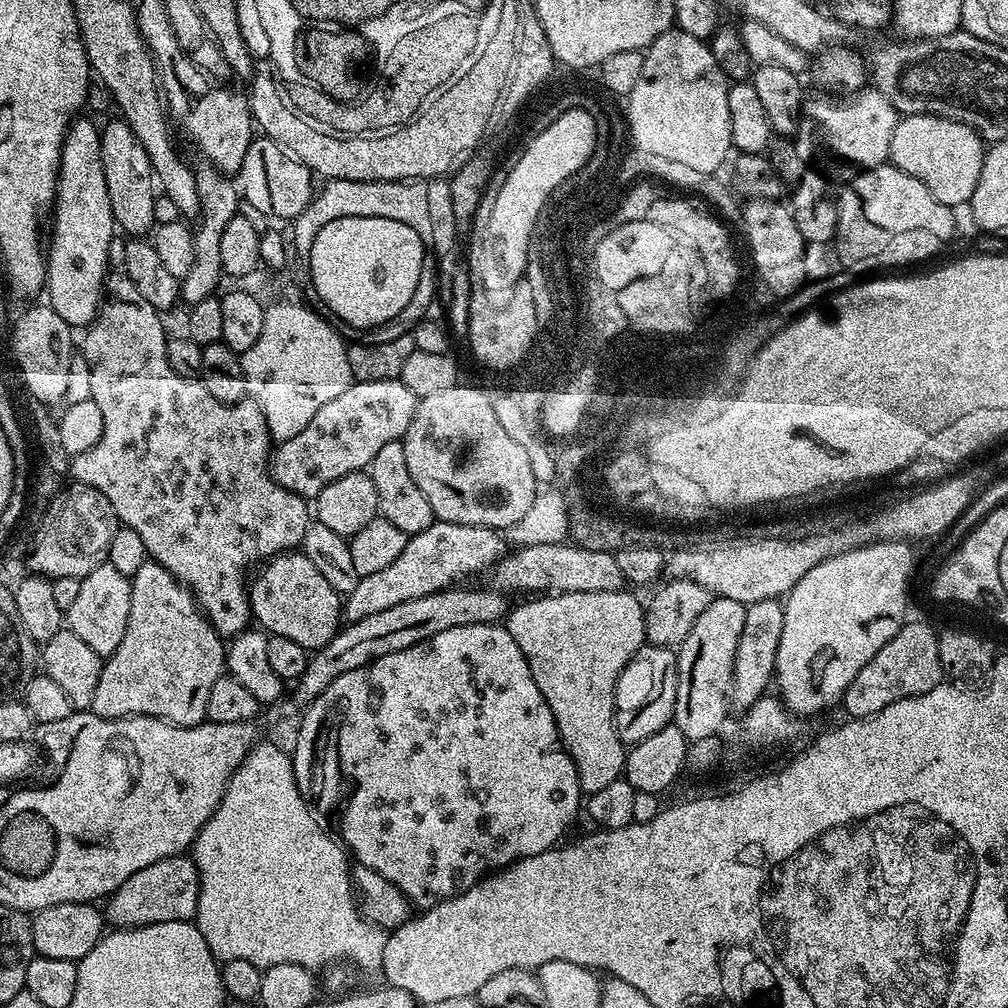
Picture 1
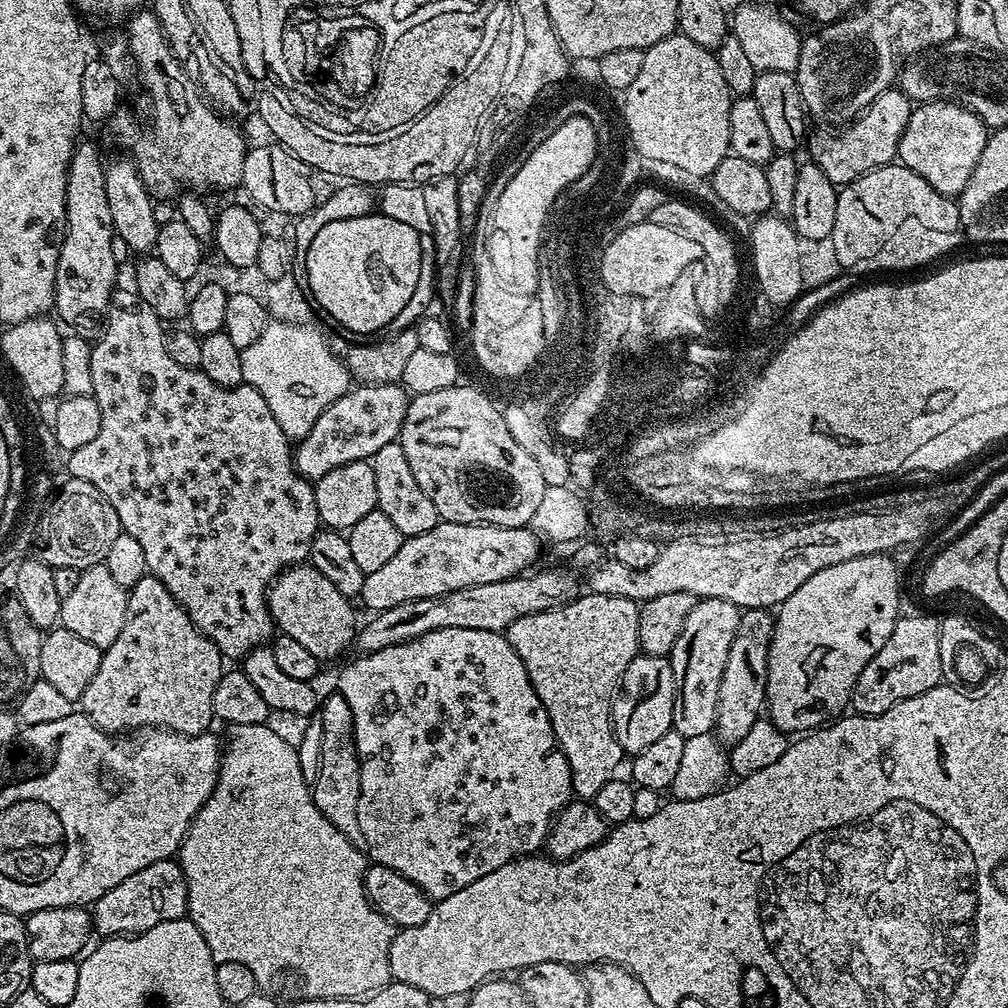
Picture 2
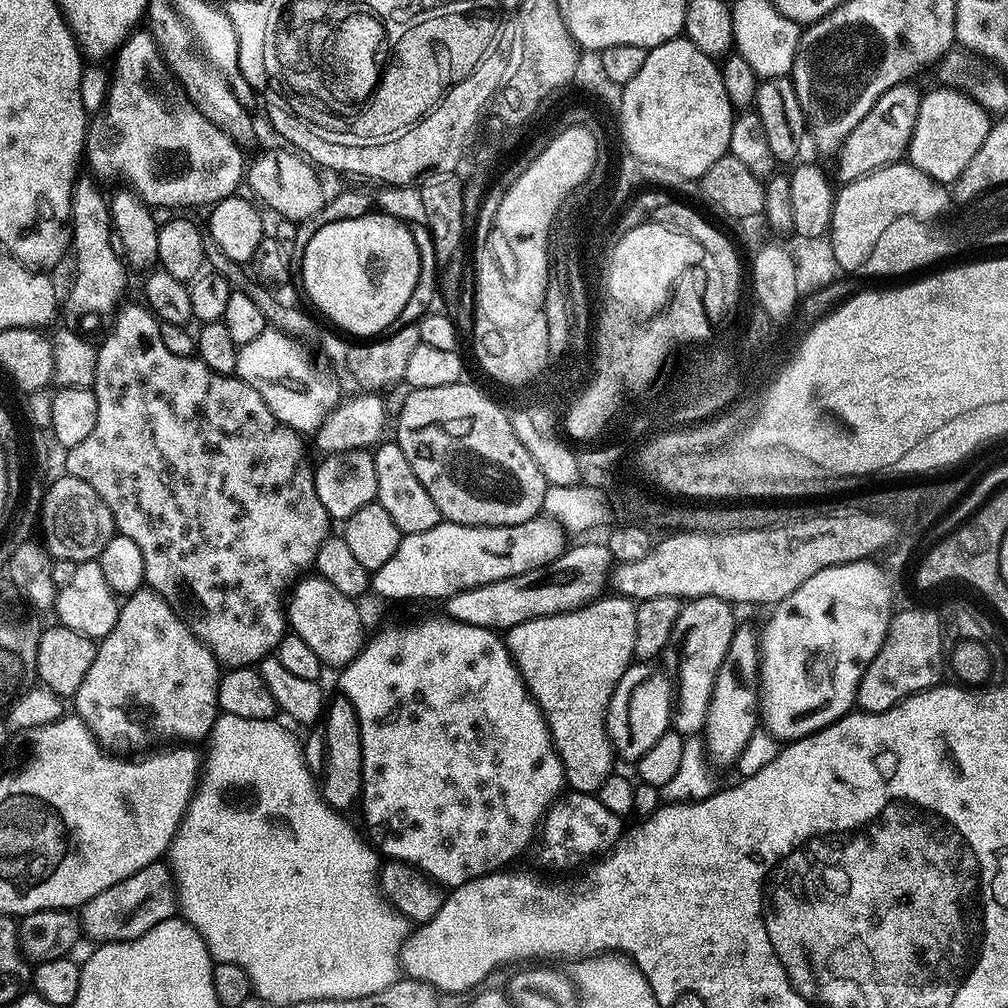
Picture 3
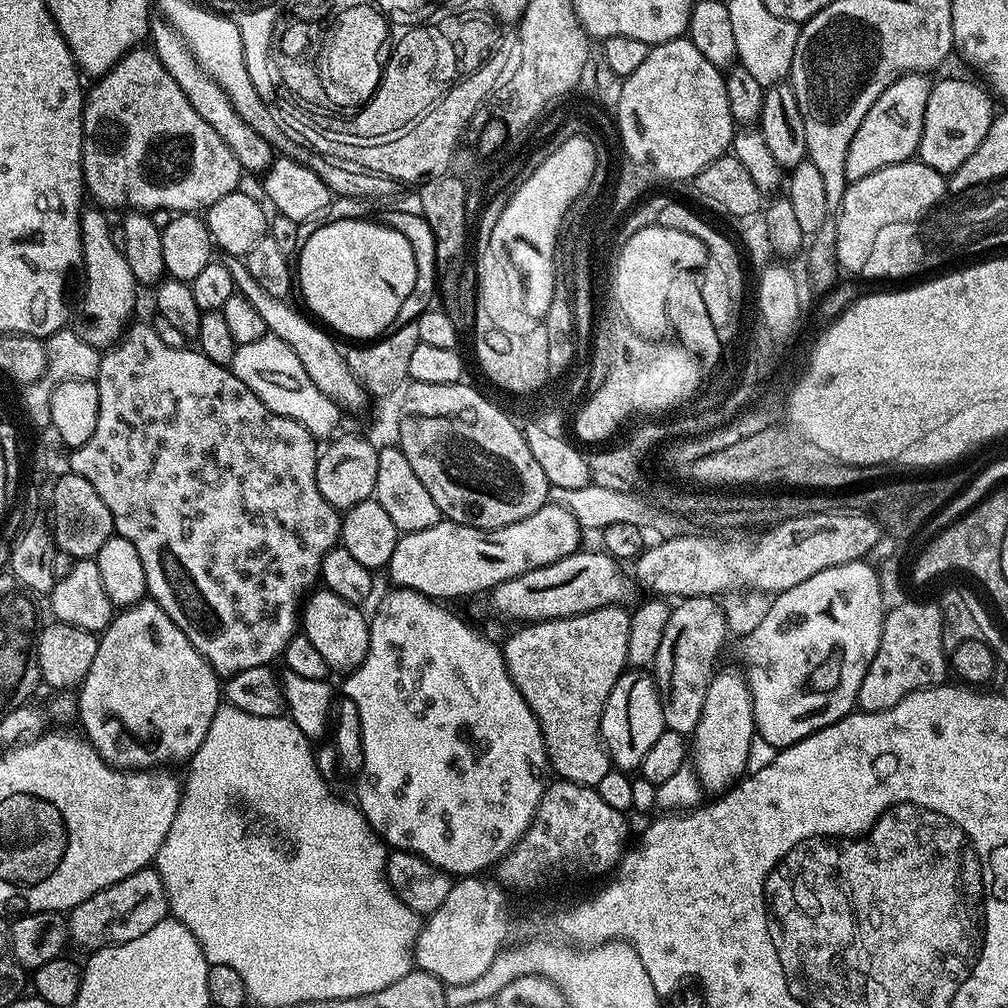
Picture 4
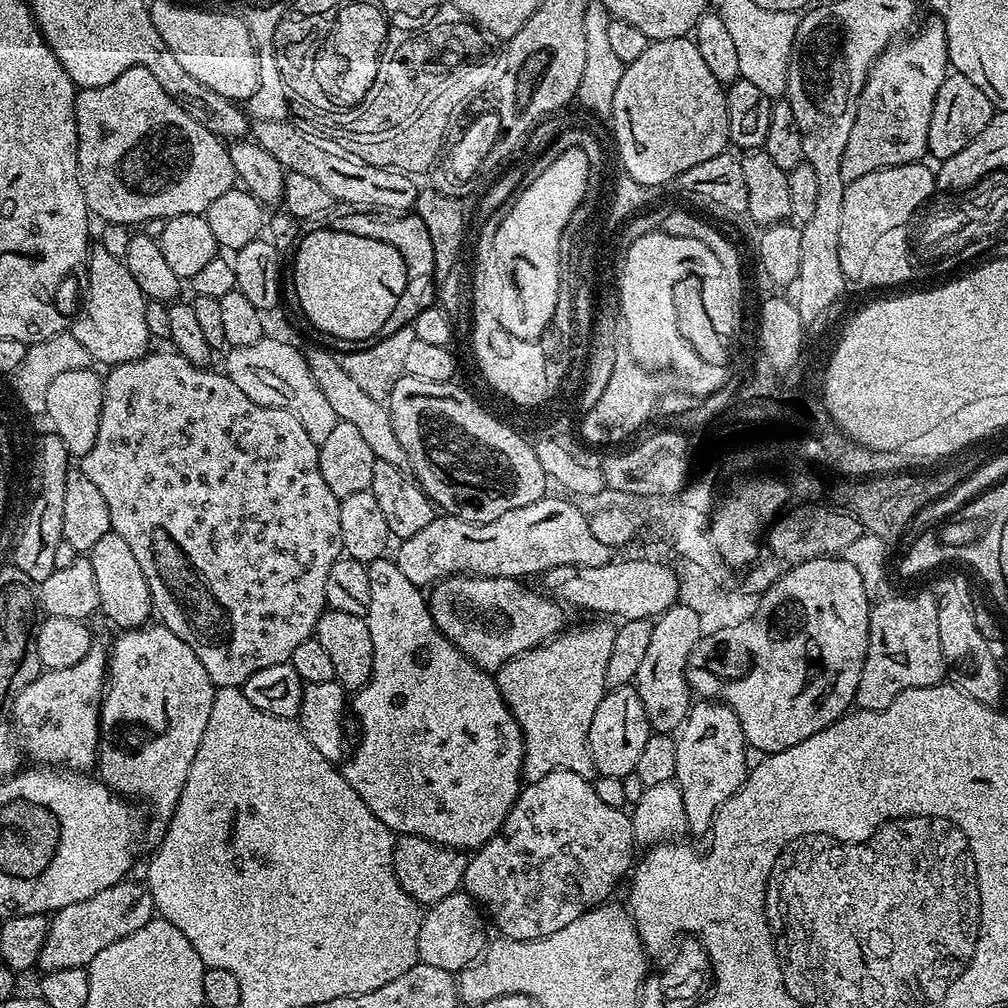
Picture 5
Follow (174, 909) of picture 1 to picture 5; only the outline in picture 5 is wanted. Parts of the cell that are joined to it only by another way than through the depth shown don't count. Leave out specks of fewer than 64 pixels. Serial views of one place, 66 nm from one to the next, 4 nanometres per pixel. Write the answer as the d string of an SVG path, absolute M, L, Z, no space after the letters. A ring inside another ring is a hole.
M132 878L119 880L106 890L98 890L98 894L90 894L90 898L82 898L82 902L58 909L51 917L48 937L40 951L39 971L87 968L101 950L106 950L106 946L114 946L114 942L134 934L134 930L142 930L146 922L154 919L155 912L156 903L147 883L135 884Z

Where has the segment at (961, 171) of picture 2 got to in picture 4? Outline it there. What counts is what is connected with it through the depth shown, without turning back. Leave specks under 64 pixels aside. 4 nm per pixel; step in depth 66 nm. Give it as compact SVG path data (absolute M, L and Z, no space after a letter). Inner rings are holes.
M940 80L932 84L918 153L921 164L951 174L966 162L966 158L970 158L970 154L974 154L974 150L978 150L994 119L993 97L981 88L968 80Z

